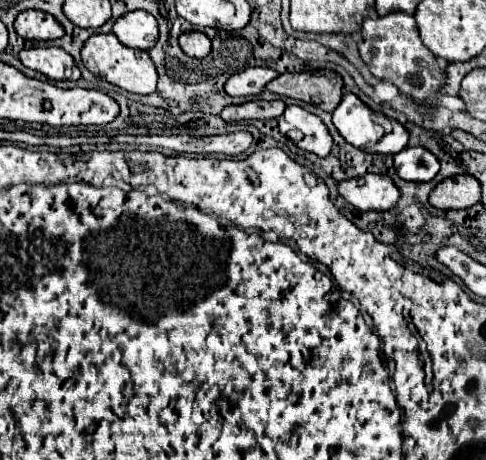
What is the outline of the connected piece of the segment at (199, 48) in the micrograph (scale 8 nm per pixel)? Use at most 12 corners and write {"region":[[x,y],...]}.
{"region":[[200,31],[180,35],[180,47],[190,57],[210,53],[210,39]]}

